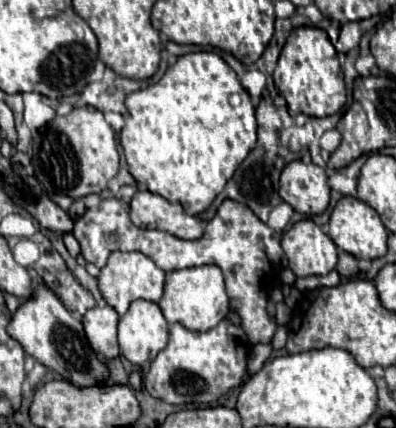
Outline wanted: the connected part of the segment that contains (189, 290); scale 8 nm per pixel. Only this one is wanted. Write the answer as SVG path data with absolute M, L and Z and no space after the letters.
M198 266L186 270L174 270L166 274L164 296L158 306L164 312L168 324L182 324L188 330L206 332L214 328L228 314L228 296L224 290L224 278L218 266Z

